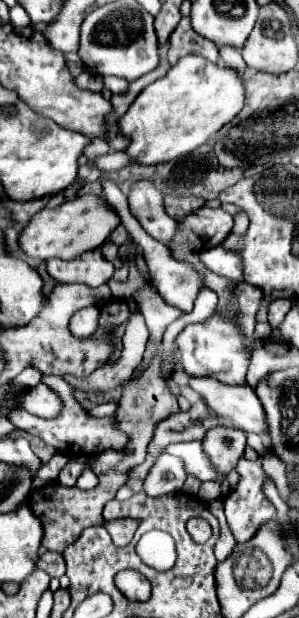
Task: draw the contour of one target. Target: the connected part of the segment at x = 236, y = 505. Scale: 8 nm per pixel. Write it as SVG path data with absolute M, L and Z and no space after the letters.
M242 458L236 472L240 474L240 484L224 498L224 510L236 542L246 542L262 522L276 516L276 508L262 494L266 472L258 460Z

